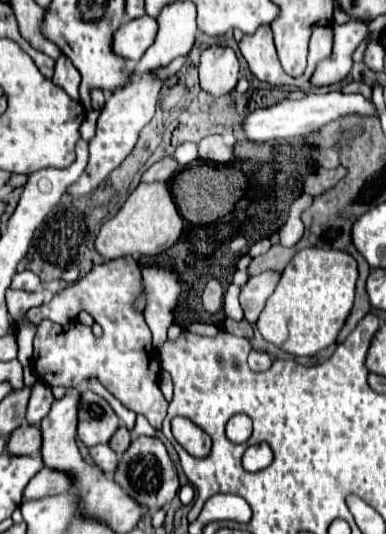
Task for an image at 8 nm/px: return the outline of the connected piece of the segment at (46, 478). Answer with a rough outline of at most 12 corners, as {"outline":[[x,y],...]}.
{"outline":[[44,468],[24,488],[24,500],[72,490],[62,472]]}

